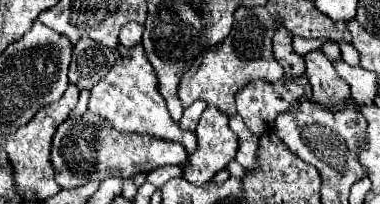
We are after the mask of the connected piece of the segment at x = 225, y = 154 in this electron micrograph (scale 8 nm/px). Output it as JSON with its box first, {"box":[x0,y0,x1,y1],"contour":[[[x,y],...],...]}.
{"box":[185,107,239,185],"contour":[[[207,107],[199,119],[197,125],[197,139],[199,139],[199,149],[189,155],[185,169],[185,179],[193,185],[203,185],[207,181],[211,181],[215,177],[217,171],[225,169],[227,163],[235,157],[237,149],[239,149],[239,137],[235,137],[235,133],[229,129],[229,117],[225,113],[219,113],[219,109],[215,107]]]}

